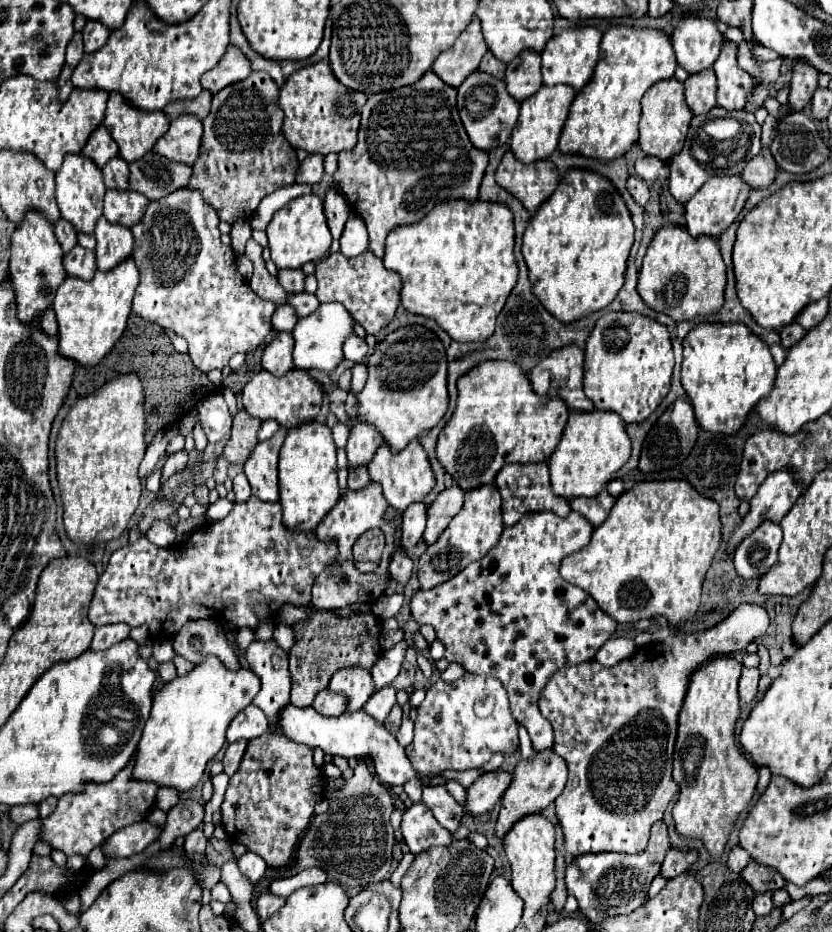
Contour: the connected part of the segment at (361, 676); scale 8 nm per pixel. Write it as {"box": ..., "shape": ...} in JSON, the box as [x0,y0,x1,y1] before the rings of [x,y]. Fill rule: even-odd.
{"box":[328,669,374,711],"shape":[[[338,669],[338,673],[332,675],[328,689],[346,693],[350,697],[348,711],[358,711],[374,693],[374,679],[368,669]]]}

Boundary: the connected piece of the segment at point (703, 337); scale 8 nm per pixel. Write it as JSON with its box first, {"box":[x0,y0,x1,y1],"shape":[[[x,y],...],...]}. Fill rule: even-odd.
{"box":[682,323,776,435],"shape":[[[700,323],[684,339],[682,387],[694,407],[698,425],[710,433],[736,435],[752,407],[764,399],[776,379],[768,345],[742,323]]]}

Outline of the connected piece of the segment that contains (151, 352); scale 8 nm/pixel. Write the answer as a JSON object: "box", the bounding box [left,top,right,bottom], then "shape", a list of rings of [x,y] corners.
{"box":[74,315,278,443],"shape":[[[130,315],[126,333],[122,335],[122,341],[118,341],[118,345],[114,345],[112,353],[108,353],[102,361],[102,365],[94,367],[94,369],[76,369],[74,373],[74,389],[78,393],[78,397],[86,397],[94,391],[98,391],[102,385],[106,385],[106,381],[116,379],[118,375],[136,375],[142,381],[144,387],[144,411],[146,411],[146,433],[144,439],[146,443],[152,441],[152,437],[168,427],[174,427],[180,423],[180,419],[184,415],[188,415],[190,411],[194,411],[196,403],[200,399],[204,399],[206,395],[214,393],[214,391],[222,391],[224,387],[232,389],[234,393],[240,393],[240,389],[246,385],[246,381],[254,375],[262,371],[260,365],[260,357],[264,347],[272,341],[272,337],[278,331],[272,329],[270,337],[266,337],[266,341],[254,349],[254,353],[246,353],[246,363],[232,371],[226,379],[222,379],[218,385],[210,383],[210,379],[206,377],[206,373],[202,373],[190,359],[190,355],[186,353],[176,353],[174,345],[170,343],[168,335],[164,333],[164,329],[158,323],[146,321],[138,315]]]}

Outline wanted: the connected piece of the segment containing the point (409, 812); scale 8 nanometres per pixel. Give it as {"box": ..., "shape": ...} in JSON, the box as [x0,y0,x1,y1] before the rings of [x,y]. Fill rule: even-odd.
{"box":[402,801,452,855],"shape":[[[422,801],[412,803],[412,807],[408,807],[404,811],[402,835],[414,855],[418,855],[434,845],[448,847],[452,843],[452,833],[446,831],[436,821],[436,817],[430,813],[430,809]]]}

